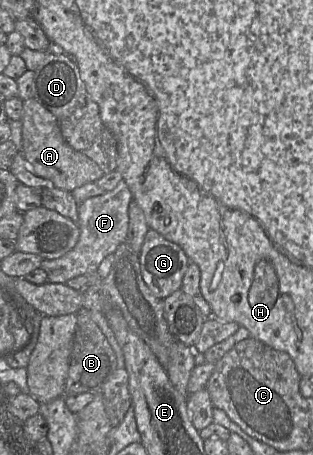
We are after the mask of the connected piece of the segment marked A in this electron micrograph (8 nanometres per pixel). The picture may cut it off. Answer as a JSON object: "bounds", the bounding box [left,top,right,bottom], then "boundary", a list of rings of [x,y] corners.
{"bounds":[21,97,104,192],"boundary":[[[34,97],[24,100],[21,123],[21,152],[37,176],[51,181],[57,188],[72,192],[87,183],[98,181],[104,175],[98,164],[67,144],[57,118]]]}

